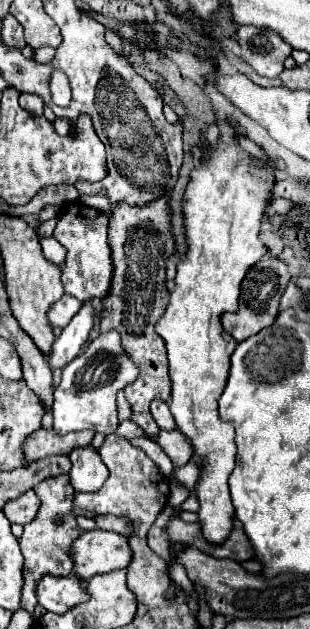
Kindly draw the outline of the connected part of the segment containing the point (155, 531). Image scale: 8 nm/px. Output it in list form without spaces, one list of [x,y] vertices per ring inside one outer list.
[[[165,506],[163,512],[161,512],[161,516],[155,520],[155,524],[149,530],[149,546],[151,546],[151,550],[157,556],[161,556],[169,566],[171,566],[171,542],[169,542],[169,538],[165,534],[165,524],[171,518],[173,512],[175,512],[175,508]]]

